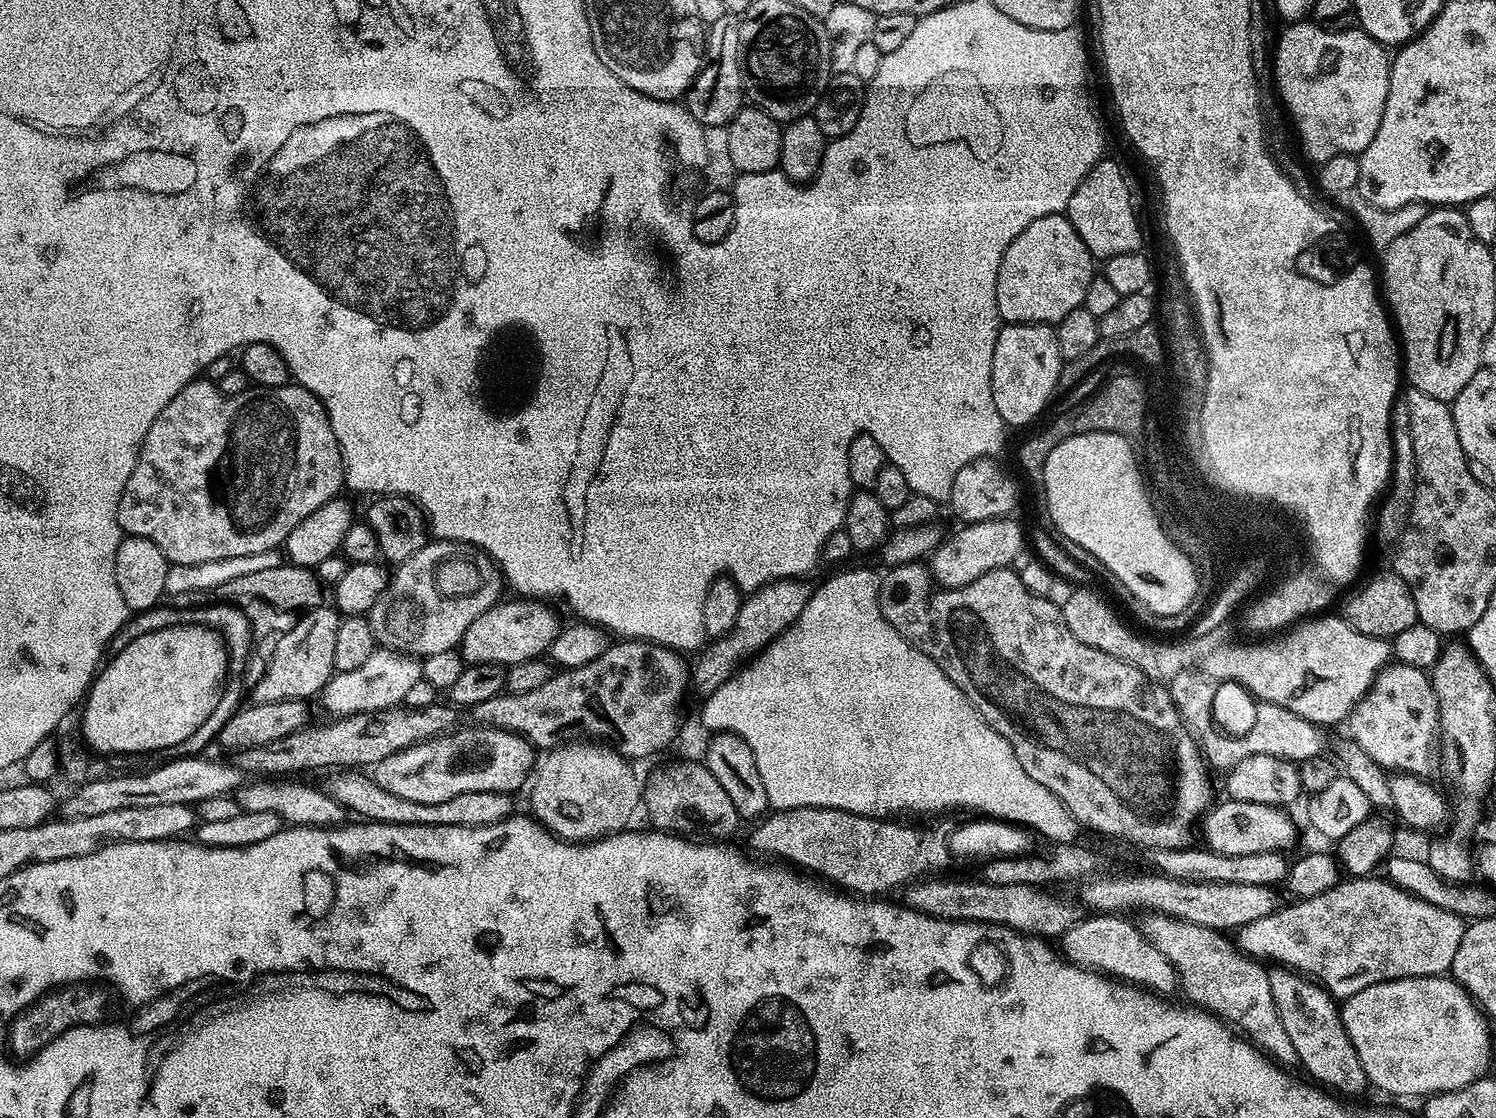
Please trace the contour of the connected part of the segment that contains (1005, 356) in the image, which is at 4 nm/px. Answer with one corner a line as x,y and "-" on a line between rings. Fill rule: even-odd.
1004,324
994,346
992,397
1005,425
1028,424
1057,391
1062,361
1056,330
1050,324

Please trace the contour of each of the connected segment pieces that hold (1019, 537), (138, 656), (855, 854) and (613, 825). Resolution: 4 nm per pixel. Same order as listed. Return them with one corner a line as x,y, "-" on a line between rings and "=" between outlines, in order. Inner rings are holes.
1001,518
998,520
983,520
977,524
964,524
953,534
952,537
945,539
940,547
932,553
930,557
930,576
937,580
939,587
944,590
951,588
964,588
970,582
974,582
978,578
982,578
982,574
986,574
990,570
998,570
1015,565
1015,560
1019,558
1020,551
1026,546
1026,532
1015,524
1015,519
=
183,624
182,626
170,626
166,630
158,630
157,632
144,632
142,638
134,638
134,642
130,642
128,652
120,655
120,660
115,660
112,663
112,668
101,667
97,671
96,679
93,680
88,695
82,704
84,710
83,739
93,753
109,752
115,758
122,758
126,752
140,752
140,748
160,748
160,744
176,744
176,740
184,740
184,736
188,736
188,732
192,732
192,728
202,726
206,718
209,718
215,704
219,702
222,689
225,687
224,675
229,675
229,672
228,648
219,632
197,624
=
795,808
785,812
773,811
765,815
760,823
755,825
757,828
748,840
754,851
761,852
764,856
777,856
778,859
785,860
780,861
785,865
795,866
797,869
805,868
813,877
860,898
891,897
888,895
895,888
900,888
903,884
926,875
927,872
942,871
948,864
948,858
950,859
949,845
944,836
942,838
932,832
919,832
916,828
907,828
904,824
896,824
900,822
892,818
859,816
829,808
=
588,742
581,743
579,746
557,746
551,750
543,753
544,761
537,763
534,768
534,775
530,780
530,788
532,784
532,812
537,824
544,829
545,832
551,834
558,841
563,842
587,842
590,840
602,840
606,836
613,836
616,832
623,832
629,827
628,824
632,820
632,815
638,812
638,805
642,800
642,792
638,787
636,788
636,776
631,772
629,761
625,760
623,756
617,756
615,751
609,750
607,747
599,748
598,745

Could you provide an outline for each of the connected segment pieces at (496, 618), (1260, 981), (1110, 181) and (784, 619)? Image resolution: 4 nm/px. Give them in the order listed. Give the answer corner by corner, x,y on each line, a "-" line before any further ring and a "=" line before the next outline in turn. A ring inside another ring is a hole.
524,598
505,599
495,604
482,618
470,622
470,630
460,639
460,657
469,664
498,664
511,666
527,660
539,660
547,653
548,647
562,627
562,621
547,612
547,607
=
1155,914
1145,915
1141,920
1144,921
1139,921
1138,927
1143,936
1156,947
1158,954
1162,954
1162,958
1166,958
1166,962
1170,962
1170,966
1176,971
1179,987
1182,992
1184,988
1185,994
1193,1000
1191,1003
1197,1009
1223,1021
1228,1028
1239,1033
1253,1048
1271,1058
1277,1065
1288,1066
1284,1064
1295,1065
1297,1063
1294,1046
1291,1045
1290,1038
1286,1035
1286,1029
1282,1027
1282,1022
1278,1018
1278,1010
1274,1006
1274,994
1270,994
1269,969
1267,967
1245,956
1229,941
1228,945
1221,933
1213,932
1210,928
1194,926
1185,920
1175,920
1172,916
=
1102,158
1089,172
1088,177
1074,190
1074,198
1070,198
1068,203
1068,221
1078,230
1078,238
1086,242
1086,246
1097,261
1109,260
1111,256
1126,254
1127,252
1139,252
1140,245
1140,224
1136,221
1136,212
1132,209
1132,192
1128,189
1128,184
1124,181
1124,176
1120,173
1120,168
1109,158
=
804,578
776,580
775,583
767,584
766,587
747,595
738,610
738,622
734,622
734,630
723,639
709,643
695,657
696,668
694,664
690,672
690,680
694,688
705,697
714,694
714,690
718,690
733,679
734,673
745,661
763,652
777,636
787,632
796,623
796,619
808,605
808,599
812,597
814,588
813,585
808,585
808,582

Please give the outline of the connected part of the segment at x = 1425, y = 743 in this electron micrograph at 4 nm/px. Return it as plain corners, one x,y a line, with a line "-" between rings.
1391,663
1376,675
1372,689
1349,714
1347,728
1351,743
1370,754
1378,767
1392,774
1430,777
1432,767
1438,764
1440,711
1429,673
1423,668

